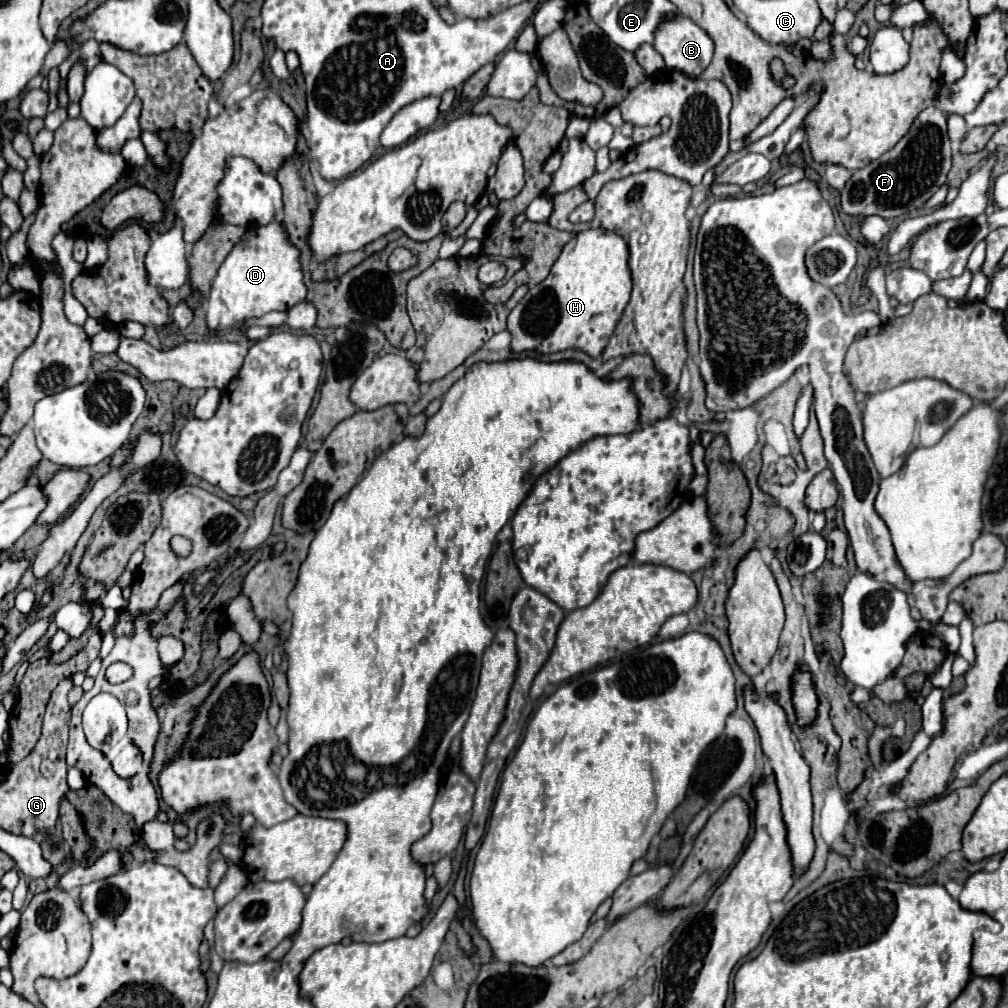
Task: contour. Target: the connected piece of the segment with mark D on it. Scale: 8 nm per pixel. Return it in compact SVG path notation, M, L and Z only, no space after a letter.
M272 222L264 228L260 228L260 226L248 228L246 236L232 248L232 252L228 254L228 258L224 260L224 264L220 266L220 270L212 282L212 290L210 290L208 304L206 304L206 324L208 324L210 332L216 334L224 328L234 328L252 316L258 318L268 312L288 312L288 308L296 306L298 302L304 302L306 286L302 282L298 256L300 256L300 252L296 252L296 248L292 248L292 244L288 244L288 236L284 236L282 224Z

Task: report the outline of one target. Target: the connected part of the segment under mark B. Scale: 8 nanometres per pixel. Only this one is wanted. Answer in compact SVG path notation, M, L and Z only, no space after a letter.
M678 16L672 22L660 24L660 28L656 30L654 48L664 56L666 68L680 70L688 76L700 76L706 70L706 66L712 62L712 56L714 56L714 40L696 22L692 22L686 16Z

